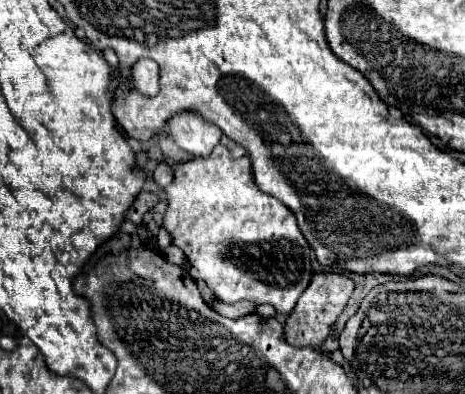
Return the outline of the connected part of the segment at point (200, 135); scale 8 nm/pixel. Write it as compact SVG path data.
M177 113L167 127L181 149L199 157L207 157L223 135L217 125L205 121L199 113Z

